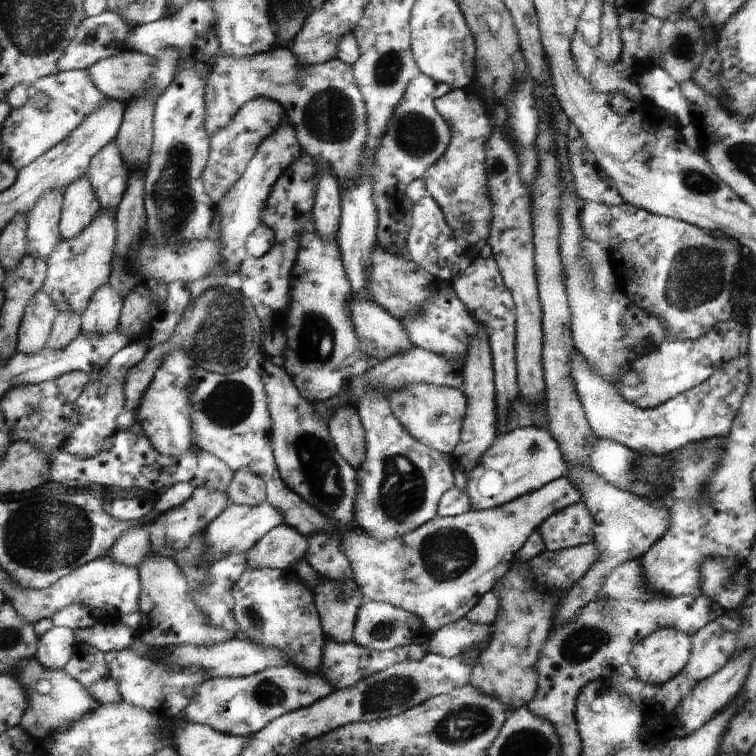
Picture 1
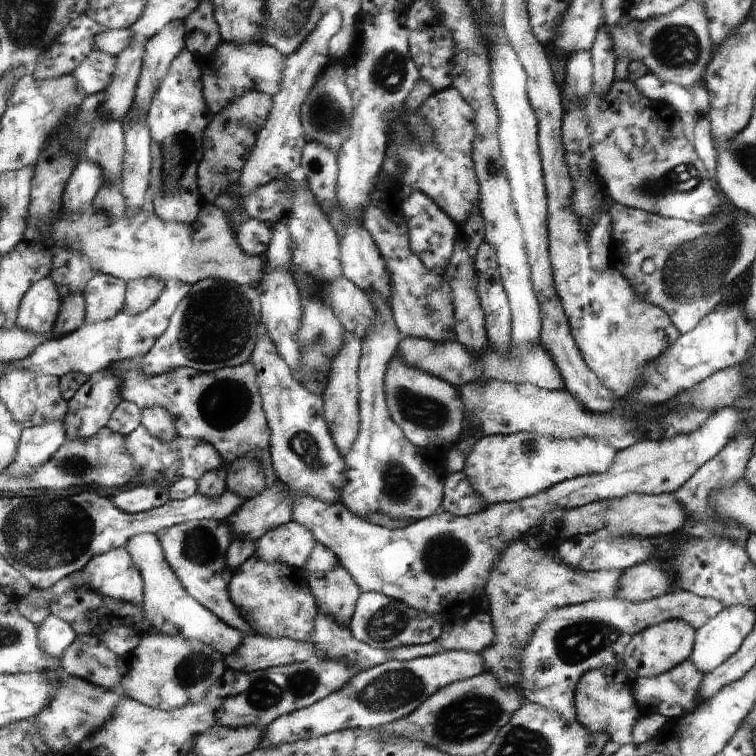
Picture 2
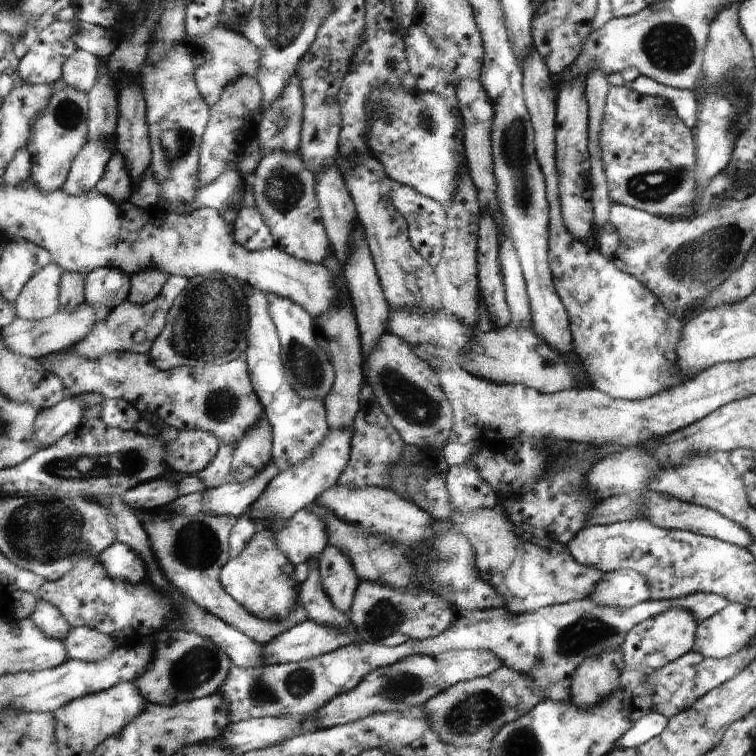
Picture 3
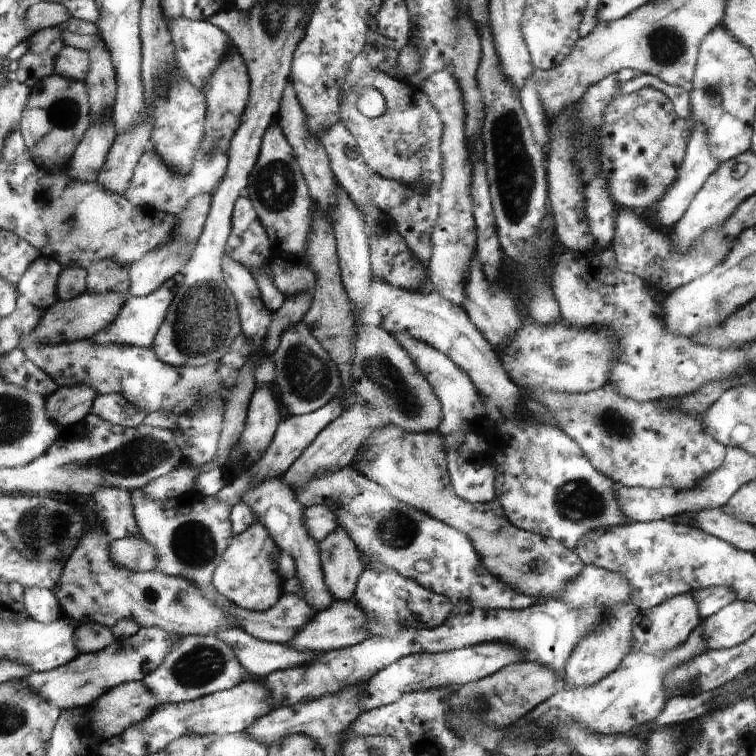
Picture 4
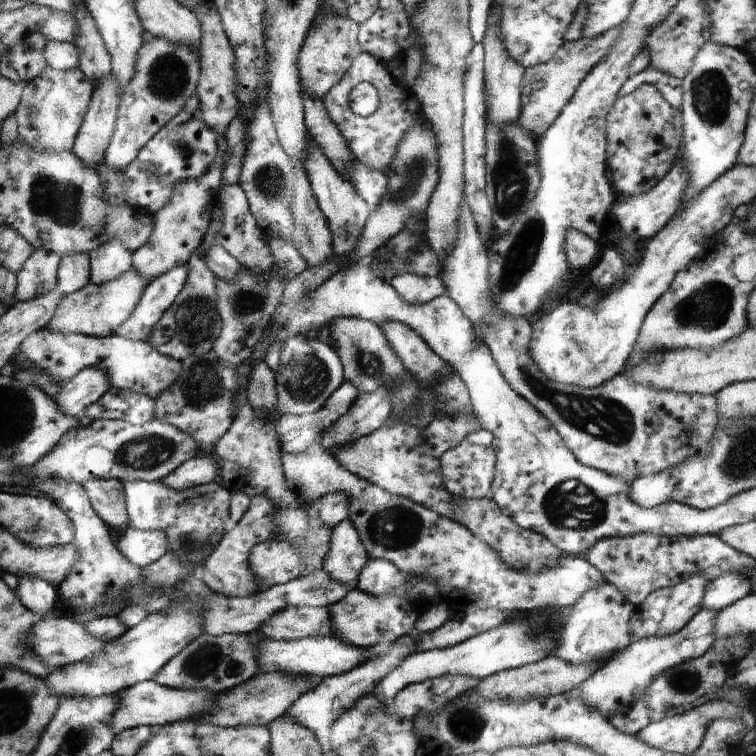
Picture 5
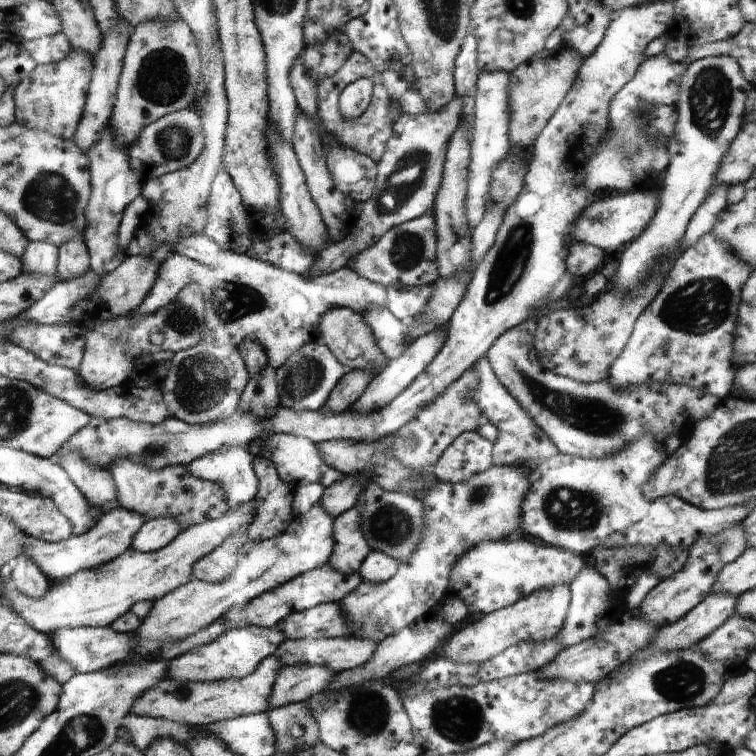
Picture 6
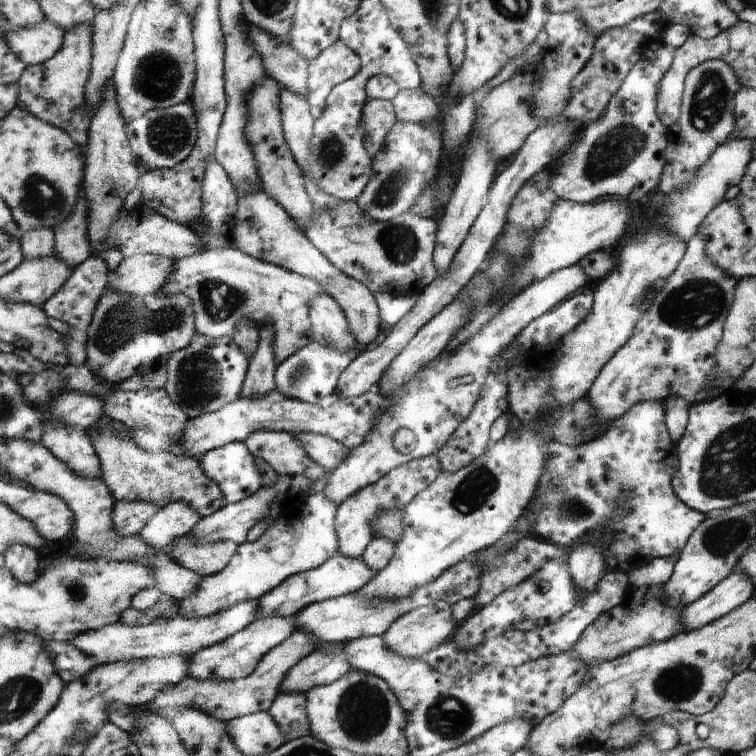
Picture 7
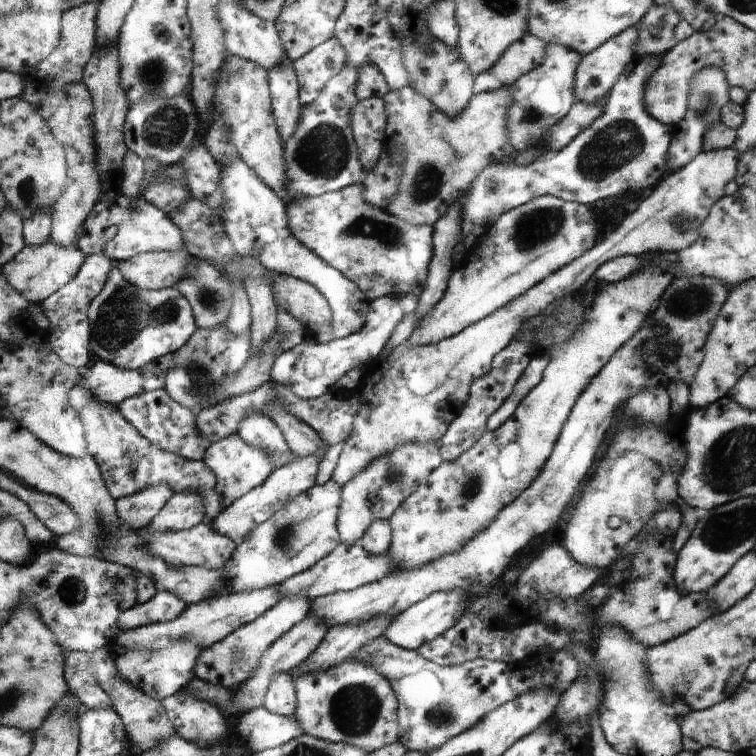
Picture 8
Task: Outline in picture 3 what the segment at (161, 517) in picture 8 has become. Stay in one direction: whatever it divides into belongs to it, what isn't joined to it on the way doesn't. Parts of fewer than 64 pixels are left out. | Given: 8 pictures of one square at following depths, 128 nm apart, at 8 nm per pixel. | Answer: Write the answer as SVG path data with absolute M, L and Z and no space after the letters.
M118 540L97 557L109 576L118 581L134 586L147 581L146 564L141 556Z

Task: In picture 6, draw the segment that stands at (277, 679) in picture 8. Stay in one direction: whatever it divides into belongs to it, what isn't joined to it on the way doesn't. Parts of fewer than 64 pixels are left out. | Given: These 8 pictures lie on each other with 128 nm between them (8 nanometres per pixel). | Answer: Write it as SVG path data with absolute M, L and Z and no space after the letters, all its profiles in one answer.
M307 701L273 708L268 717L275 732L277 753L291 753L303 745L320 742L319 726Z

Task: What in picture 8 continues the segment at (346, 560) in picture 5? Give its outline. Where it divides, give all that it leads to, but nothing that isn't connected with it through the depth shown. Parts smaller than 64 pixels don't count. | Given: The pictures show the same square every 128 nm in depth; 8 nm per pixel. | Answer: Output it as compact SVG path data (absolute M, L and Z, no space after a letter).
M404 443L397 446L390 454L376 459L364 472L350 479L341 492L340 530L341 542L356 545L374 522L388 520L421 486L427 482L430 474L443 463L437 443Z

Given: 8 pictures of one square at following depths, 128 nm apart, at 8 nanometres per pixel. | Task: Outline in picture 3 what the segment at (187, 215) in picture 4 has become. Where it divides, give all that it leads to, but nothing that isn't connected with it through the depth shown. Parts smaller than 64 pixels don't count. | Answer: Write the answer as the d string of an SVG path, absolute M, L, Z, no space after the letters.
M140 270L132 276L132 289L129 291L128 300L137 305L149 303L161 294L162 287L168 282L170 274L164 270Z

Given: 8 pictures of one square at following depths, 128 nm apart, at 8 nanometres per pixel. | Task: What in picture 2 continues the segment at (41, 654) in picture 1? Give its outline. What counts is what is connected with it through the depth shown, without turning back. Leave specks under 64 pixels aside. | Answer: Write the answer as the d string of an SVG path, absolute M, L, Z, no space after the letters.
M48 616L37 630L38 636L42 636L42 648L50 652L50 656L60 658L64 655L66 648L72 646L74 639L77 638L77 631L66 621L58 620L54 616Z

